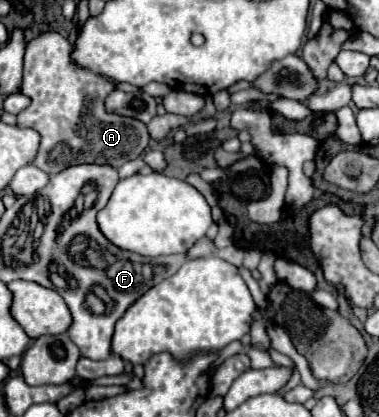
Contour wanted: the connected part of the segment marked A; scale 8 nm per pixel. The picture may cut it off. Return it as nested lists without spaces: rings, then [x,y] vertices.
[[[45,31],[27,43],[21,93],[31,99],[31,105],[17,115],[17,125],[31,127],[41,135],[33,163],[49,175],[75,163],[99,163],[119,169],[147,149],[147,125],[105,111],[105,99],[117,85],[87,69],[73,67],[69,55],[71,43],[57,31]]]

